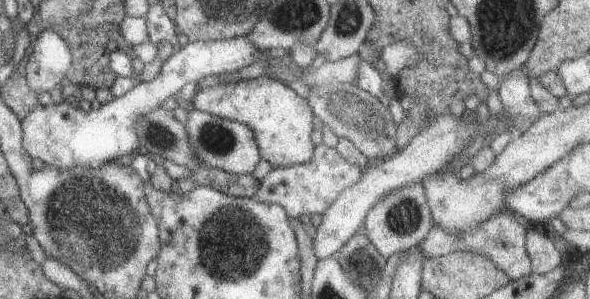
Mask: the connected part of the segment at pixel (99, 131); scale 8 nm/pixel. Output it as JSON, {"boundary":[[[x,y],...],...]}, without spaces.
{"boundary":[[[245,36],[187,42],[162,62],[157,77],[148,82],[138,81],[129,91],[112,97],[111,101],[103,103],[98,109],[83,111],[67,102],[43,107],[35,105],[20,121],[21,147],[31,159],[39,159],[45,165],[60,170],[73,166],[99,167],[108,161],[117,160],[121,155],[134,155],[140,151],[135,135],[135,121],[139,121],[141,115],[163,106],[165,99],[179,96],[178,92],[185,83],[196,84],[207,75],[236,72],[253,63],[259,51]]]}

